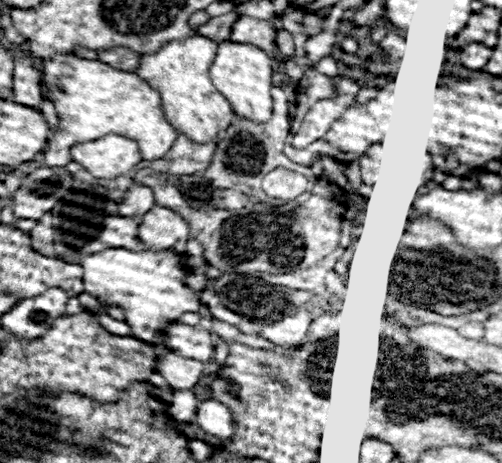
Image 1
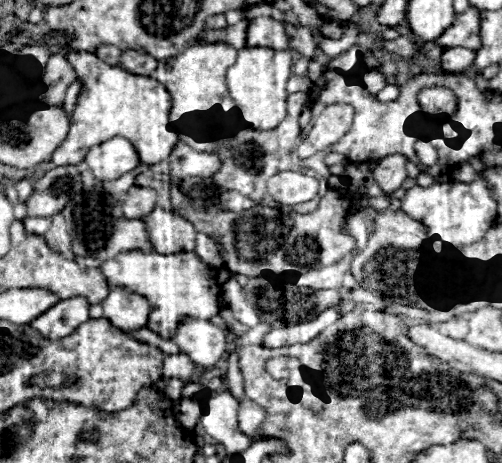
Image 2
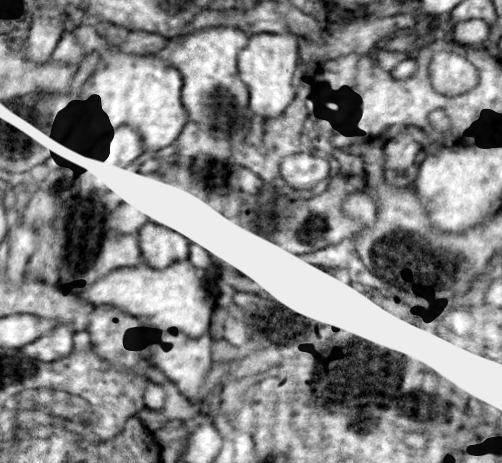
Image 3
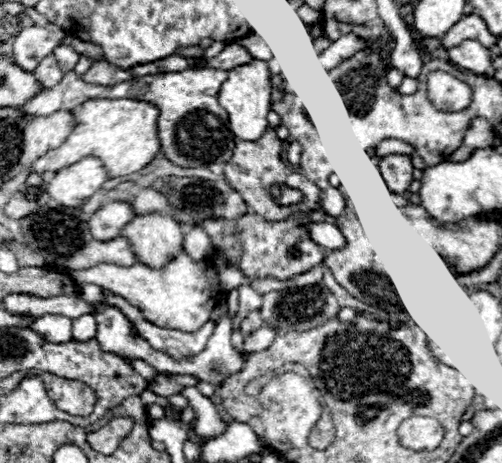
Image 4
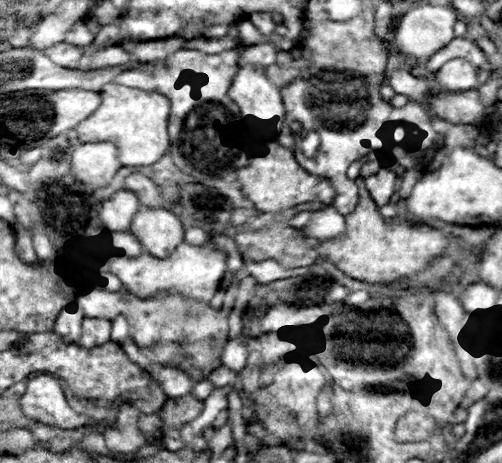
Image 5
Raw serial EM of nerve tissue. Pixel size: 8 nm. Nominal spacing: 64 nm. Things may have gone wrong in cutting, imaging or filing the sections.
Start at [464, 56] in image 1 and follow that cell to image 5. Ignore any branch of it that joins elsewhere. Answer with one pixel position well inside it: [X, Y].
[458, 76]

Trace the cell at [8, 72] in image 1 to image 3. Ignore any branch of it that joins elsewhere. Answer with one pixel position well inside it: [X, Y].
[45, 34]

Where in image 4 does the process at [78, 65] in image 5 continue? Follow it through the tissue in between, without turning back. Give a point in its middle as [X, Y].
[101, 74]

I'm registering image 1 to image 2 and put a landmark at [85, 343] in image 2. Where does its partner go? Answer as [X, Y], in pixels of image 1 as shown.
[63, 340]

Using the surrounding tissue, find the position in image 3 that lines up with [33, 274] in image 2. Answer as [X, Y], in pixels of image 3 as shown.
[18, 304]

